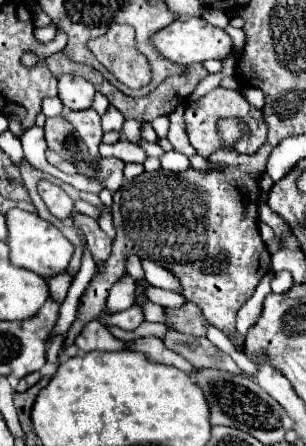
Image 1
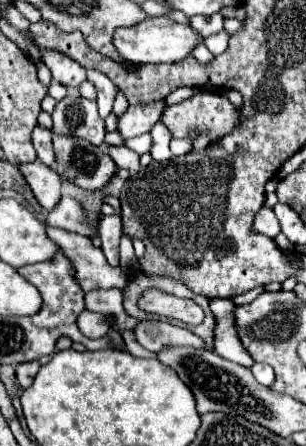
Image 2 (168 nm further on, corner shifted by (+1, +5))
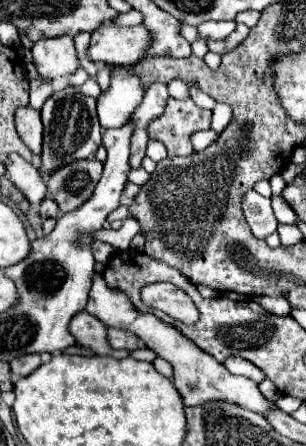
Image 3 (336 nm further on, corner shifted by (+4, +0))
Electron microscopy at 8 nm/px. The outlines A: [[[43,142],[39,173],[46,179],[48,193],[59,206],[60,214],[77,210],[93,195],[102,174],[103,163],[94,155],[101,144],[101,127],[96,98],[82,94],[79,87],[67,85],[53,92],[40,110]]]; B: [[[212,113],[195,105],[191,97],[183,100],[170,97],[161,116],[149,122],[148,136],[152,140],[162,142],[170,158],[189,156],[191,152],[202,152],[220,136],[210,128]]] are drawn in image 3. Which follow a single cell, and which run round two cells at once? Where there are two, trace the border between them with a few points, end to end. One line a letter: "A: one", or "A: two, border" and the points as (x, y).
A: two, border (93, 157), (71, 161), (55, 170), (47, 179)
B: two, border (210, 128), (199, 129), (190, 136), (188, 139), (192, 151)

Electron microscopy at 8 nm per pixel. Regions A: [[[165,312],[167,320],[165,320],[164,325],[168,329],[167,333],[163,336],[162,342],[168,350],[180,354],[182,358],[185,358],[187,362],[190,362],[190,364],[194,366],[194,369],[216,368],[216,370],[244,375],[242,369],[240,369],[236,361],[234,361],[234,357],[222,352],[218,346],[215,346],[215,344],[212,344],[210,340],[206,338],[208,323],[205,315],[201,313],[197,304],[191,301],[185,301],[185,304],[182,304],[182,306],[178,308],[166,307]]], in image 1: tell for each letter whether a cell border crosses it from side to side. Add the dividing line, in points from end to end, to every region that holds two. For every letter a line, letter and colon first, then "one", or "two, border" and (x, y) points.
A: two, border (168, 329), (177, 329), (184, 333), (205, 337)

